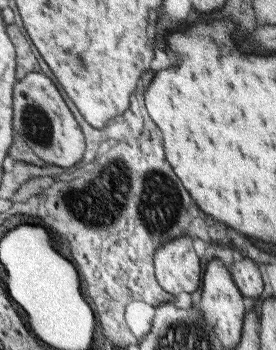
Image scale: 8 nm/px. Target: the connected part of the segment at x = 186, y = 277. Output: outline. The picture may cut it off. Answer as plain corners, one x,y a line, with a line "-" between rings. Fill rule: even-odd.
190,238
173,239
159,246
153,261
154,275
167,287
168,294
191,294
199,287
201,267

